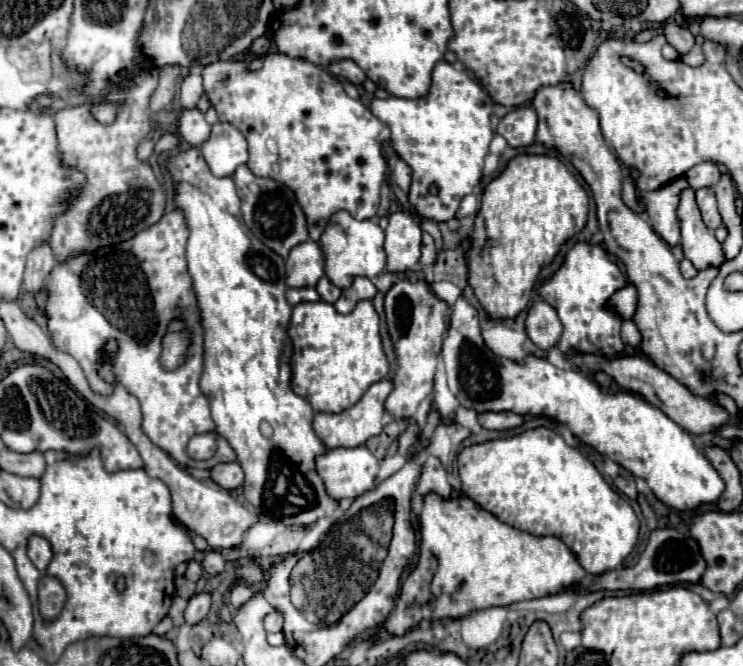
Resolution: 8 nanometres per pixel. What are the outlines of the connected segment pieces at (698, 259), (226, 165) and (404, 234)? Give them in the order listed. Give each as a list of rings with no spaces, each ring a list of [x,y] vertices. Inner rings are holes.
[[[692,187],[680,193],[678,221],[680,221],[680,233],[682,233],[680,245],[682,245],[684,257],[690,259],[696,269],[706,269],[710,265],[720,267],[724,263],[722,245],[716,241],[714,231],[710,231],[704,225]]]
[[[214,123],[210,139],[200,147],[200,151],[216,177],[232,175],[238,165],[248,161],[246,139],[230,123]]]
[[[392,213],[386,227],[384,249],[388,255],[388,271],[404,273],[420,259],[420,225],[406,213]]]

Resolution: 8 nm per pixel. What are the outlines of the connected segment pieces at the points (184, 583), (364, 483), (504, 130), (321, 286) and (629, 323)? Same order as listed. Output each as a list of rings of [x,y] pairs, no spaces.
[[[186,577],[176,579],[176,595],[190,599],[194,595],[194,589],[196,589],[196,583],[192,583],[190,579],[186,579]]]
[[[362,445],[354,449],[332,449],[316,457],[316,471],[332,499],[360,497],[374,489],[378,475],[378,459]]]
[[[516,107],[500,119],[496,131],[508,141],[510,147],[526,147],[534,143],[536,121],[538,119],[532,107]]]
[[[322,277],[322,279],[318,281],[316,291],[318,291],[320,299],[322,299],[322,301],[326,301],[326,303],[334,303],[334,301],[340,297],[340,289],[338,289],[336,285],[332,285],[326,277]]]
[[[626,319],[624,323],[622,323],[622,341],[624,343],[628,343],[628,345],[632,345],[632,347],[636,347],[638,343],[640,343],[640,331],[638,331],[638,327],[634,325],[634,321],[632,319]]]

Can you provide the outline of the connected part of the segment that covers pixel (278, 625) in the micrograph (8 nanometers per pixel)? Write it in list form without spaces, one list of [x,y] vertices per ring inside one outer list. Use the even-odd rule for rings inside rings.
[[[274,611],[270,617],[266,617],[264,627],[266,627],[268,633],[278,633],[278,631],[282,631],[282,613],[280,613],[280,611]]]

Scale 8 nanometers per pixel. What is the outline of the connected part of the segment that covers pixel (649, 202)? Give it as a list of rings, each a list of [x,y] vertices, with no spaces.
[[[674,179],[670,181],[670,185],[664,185],[654,193],[646,193],[644,197],[652,227],[668,245],[676,245],[672,243],[672,237],[676,237],[676,193],[678,191],[680,191],[680,179]]]

